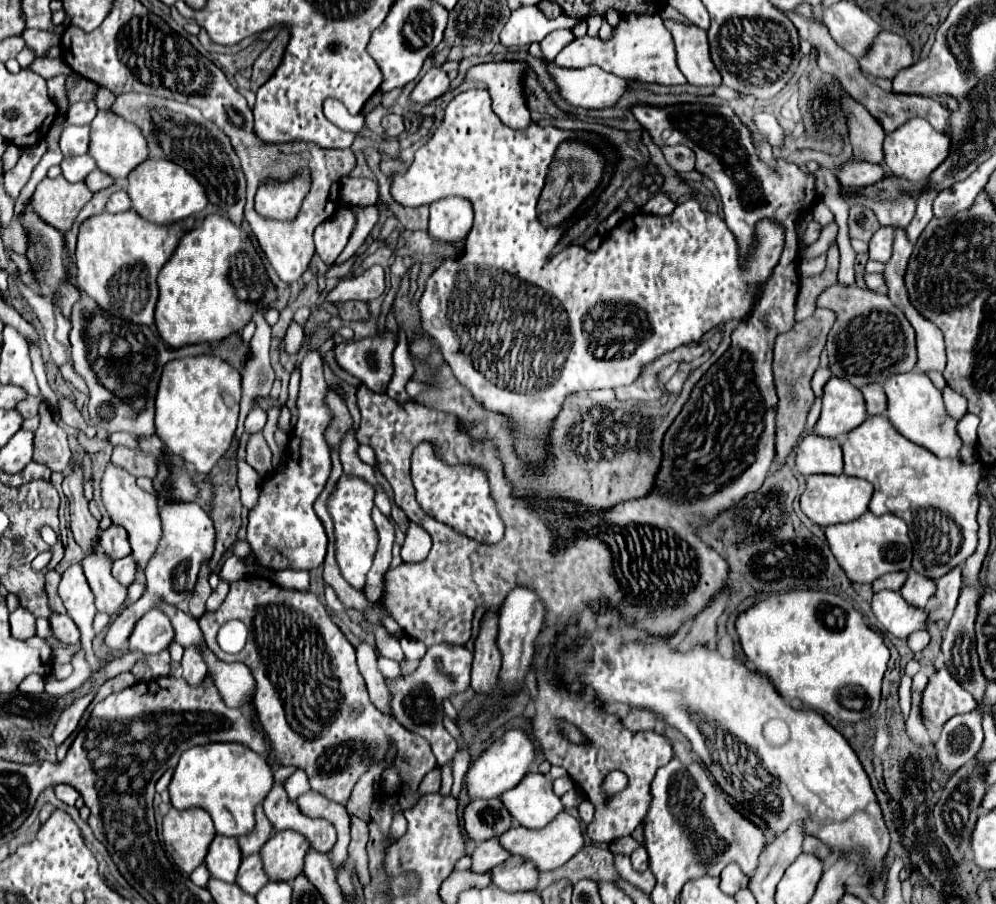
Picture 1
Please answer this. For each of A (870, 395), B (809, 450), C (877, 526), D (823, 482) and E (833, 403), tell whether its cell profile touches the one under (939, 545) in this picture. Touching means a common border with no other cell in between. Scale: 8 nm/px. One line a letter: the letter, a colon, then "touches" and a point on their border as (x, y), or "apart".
A: touches (876, 414)
B: touches (842, 456)
C: touches (910, 541)
D: touches (865, 480)
E: touches (854, 428)

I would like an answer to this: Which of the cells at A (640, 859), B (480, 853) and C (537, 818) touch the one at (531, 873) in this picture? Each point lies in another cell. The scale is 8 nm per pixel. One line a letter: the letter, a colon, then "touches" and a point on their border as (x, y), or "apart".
A: apart
B: touches (499, 863)
C: apart

